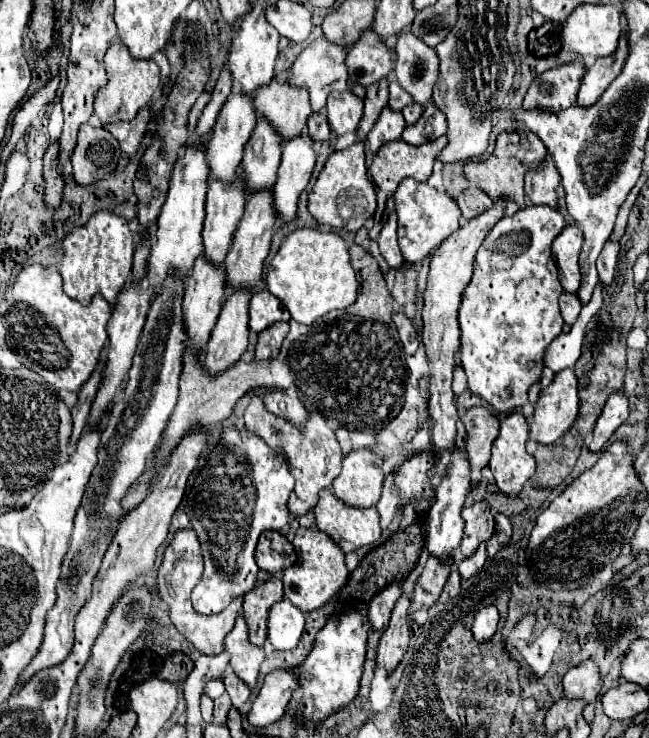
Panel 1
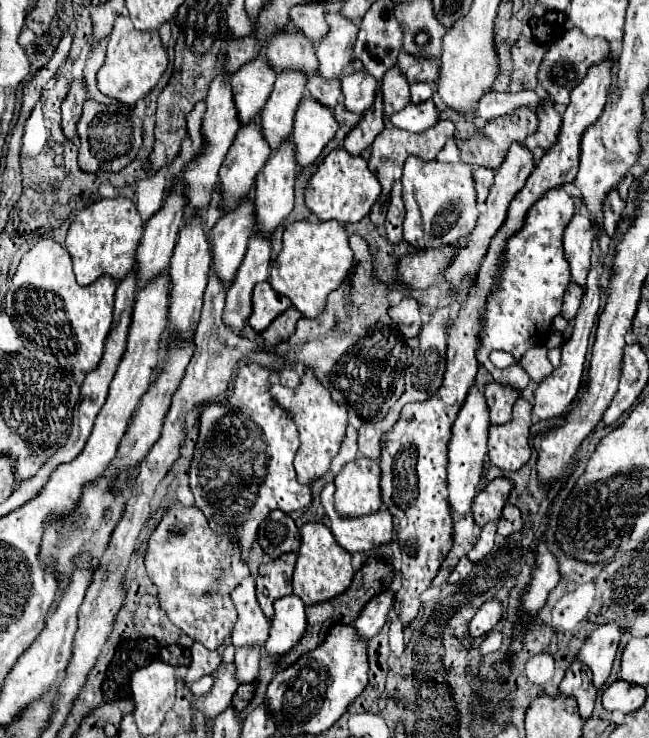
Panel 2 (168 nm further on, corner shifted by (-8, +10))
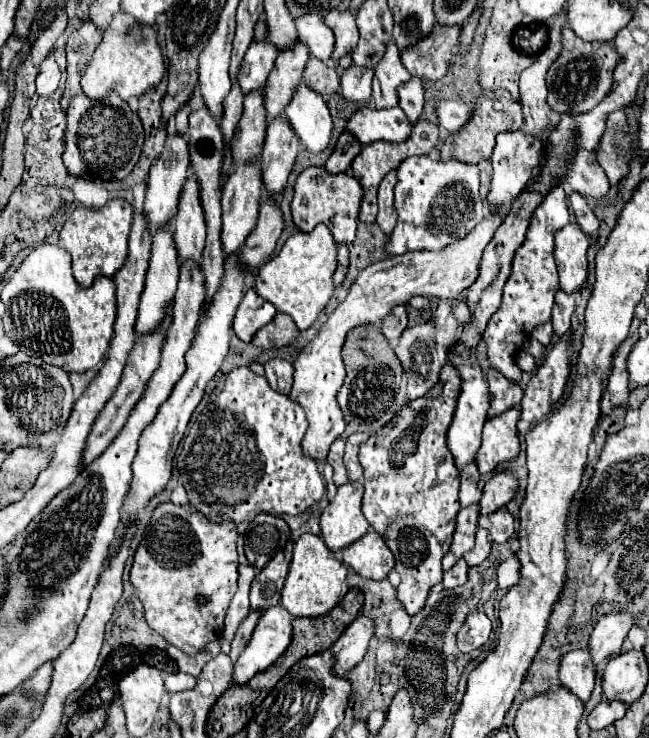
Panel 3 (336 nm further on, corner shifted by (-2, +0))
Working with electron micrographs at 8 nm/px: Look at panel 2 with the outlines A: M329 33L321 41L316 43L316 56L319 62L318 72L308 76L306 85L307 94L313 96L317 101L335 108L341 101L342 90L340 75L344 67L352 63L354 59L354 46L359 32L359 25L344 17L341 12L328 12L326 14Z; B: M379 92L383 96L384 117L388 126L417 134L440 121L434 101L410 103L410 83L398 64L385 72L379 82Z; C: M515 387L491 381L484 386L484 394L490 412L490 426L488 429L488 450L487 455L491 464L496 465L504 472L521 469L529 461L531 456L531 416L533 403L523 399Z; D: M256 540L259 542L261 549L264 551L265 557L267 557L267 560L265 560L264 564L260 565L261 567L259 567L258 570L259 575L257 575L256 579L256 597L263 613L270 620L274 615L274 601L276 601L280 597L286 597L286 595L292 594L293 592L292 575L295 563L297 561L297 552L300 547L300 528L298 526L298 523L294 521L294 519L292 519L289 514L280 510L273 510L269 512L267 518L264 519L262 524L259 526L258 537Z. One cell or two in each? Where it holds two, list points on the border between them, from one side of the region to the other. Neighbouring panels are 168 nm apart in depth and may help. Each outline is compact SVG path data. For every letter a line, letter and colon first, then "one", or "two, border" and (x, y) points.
A: two, border (318, 72), (328, 79), (331, 77), (339, 78)
B: two, border (409, 101), (404, 108), (393, 112), (386, 118)
C: two, border (519, 395), (512, 405), (510, 417), (505, 422), (490, 424)
D: two, border (296, 552), (290, 551), (267, 559)

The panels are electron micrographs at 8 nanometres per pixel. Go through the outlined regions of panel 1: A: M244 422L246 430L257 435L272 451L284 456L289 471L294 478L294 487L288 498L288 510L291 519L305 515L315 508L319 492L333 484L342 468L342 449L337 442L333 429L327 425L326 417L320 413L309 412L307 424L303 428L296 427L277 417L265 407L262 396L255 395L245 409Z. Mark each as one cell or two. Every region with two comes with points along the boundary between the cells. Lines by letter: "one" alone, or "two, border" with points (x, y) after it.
A: one

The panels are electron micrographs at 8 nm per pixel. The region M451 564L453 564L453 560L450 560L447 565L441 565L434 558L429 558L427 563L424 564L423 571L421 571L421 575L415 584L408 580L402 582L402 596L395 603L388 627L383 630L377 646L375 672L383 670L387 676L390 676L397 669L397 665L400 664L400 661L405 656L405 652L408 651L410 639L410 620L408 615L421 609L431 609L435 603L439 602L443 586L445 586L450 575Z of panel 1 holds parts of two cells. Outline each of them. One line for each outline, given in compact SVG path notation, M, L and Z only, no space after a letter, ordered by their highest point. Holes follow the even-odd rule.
M434 558L427 559L419 579L414 584L408 614L421 609L431 609L439 602L443 586L450 575L451 564L453 560L450 560L447 565L441 565Z
M408 580L402 582L402 596L395 603L388 627L383 630L376 650L375 672L383 670L390 676L408 651L410 620L408 609L414 584Z

